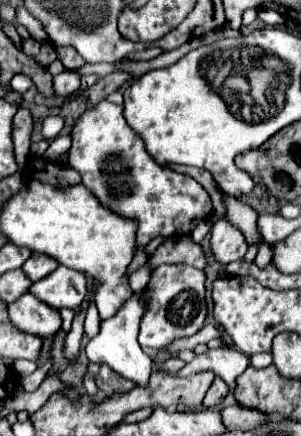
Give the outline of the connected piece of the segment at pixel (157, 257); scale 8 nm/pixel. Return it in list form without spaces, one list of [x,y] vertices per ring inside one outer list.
[[[190,235],[170,237],[146,261],[146,265],[150,269],[156,269],[158,265],[164,265],[164,263],[186,263],[186,265],[192,265],[196,269],[204,269],[206,255],[204,255],[200,243],[192,241]]]

